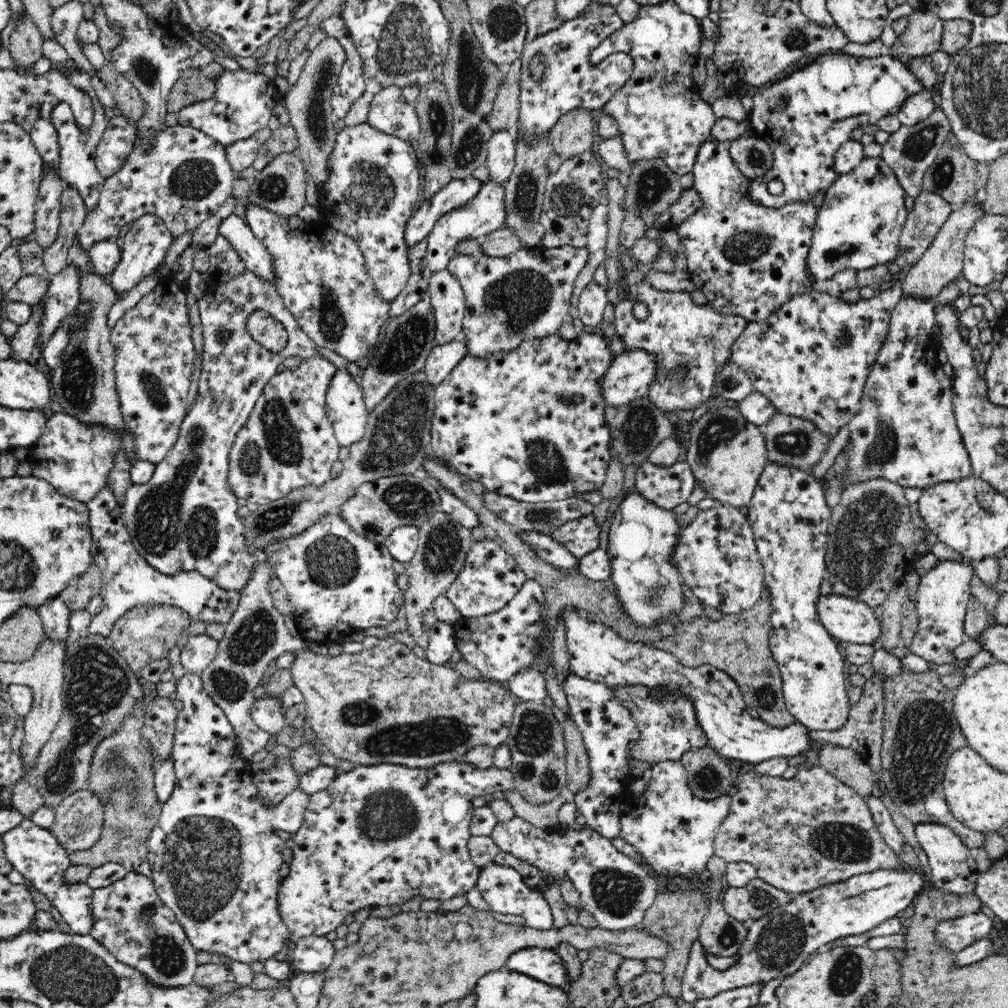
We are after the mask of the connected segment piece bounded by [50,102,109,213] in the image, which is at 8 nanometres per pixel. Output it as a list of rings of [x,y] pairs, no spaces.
[[[62,102],[56,104],[52,110],[52,114],[50,114],[50,123],[52,123],[58,134],[58,145],[60,145],[59,176],[64,184],[69,186],[69,188],[73,188],[80,195],[88,213],[96,210],[96,206],[99,203],[99,196],[103,189],[103,183],[105,182],[102,174],[99,173],[95,166],[94,156],[95,149],[98,147],[100,139],[104,135],[108,122],[105,116],[105,108],[97,105],[95,124],[92,126],[92,130],[89,131],[88,135],[82,135],[80,129],[76,127],[74,114],[69,104],[66,105]]]

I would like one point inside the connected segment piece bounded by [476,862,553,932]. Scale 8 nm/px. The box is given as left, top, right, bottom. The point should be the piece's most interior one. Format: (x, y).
(502, 888)

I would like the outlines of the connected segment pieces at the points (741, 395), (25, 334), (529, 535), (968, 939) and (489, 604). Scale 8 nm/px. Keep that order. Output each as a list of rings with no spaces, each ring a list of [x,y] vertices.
[[[727,362],[716,374],[715,395],[740,402],[754,392],[750,377],[736,363]]]
[[[40,302],[40,304],[36,304],[36,306],[32,306],[32,316],[30,316],[30,320],[28,320],[26,324],[19,326],[15,335],[9,340],[11,348],[10,360],[24,362],[32,356],[34,347],[37,345],[39,314],[41,313],[42,305],[43,302]]]
[[[517,531],[517,535],[522,539],[528,548],[532,549],[544,562],[551,564],[558,569],[568,567],[577,568],[578,558],[574,558],[570,551],[556,542],[551,536],[534,531]]]
[[[978,910],[954,920],[940,922],[936,928],[936,937],[942,945],[957,953],[980,939],[988,938],[992,926],[992,918]]]
[[[485,537],[473,541],[460,574],[454,578],[445,596],[463,619],[478,619],[505,608],[526,580],[526,574],[518,566],[516,559],[496,541]]]

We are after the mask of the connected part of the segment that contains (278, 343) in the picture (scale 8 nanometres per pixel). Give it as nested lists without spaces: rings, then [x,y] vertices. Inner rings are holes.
[[[256,310],[250,314],[246,327],[250,335],[257,340],[266,350],[276,353],[280,352],[287,343],[287,332],[283,324],[267,312]]]

